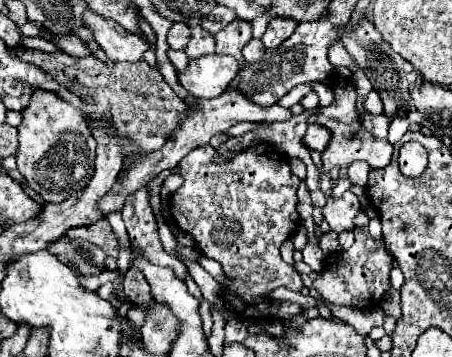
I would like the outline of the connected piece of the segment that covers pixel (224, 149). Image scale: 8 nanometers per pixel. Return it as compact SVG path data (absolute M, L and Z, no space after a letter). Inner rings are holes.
M319 109L303 111L301 115L291 117L285 123L259 123L257 131L245 133L241 137L233 137L227 143L223 143L219 147L219 153L217 153L219 159L215 159L215 161L219 161L219 163L221 161L229 161L235 153L243 151L243 147L247 149L247 147L251 147L251 145L255 145L259 141L265 141L265 143L273 145L275 151L285 153L287 157L299 157L307 165L307 179L305 179L305 183L307 183L309 191L315 191L315 189L319 189L319 169L313 163L309 151L301 145L301 139L305 135L307 127L309 127L307 119L311 115L315 115L315 111L319 111Z

